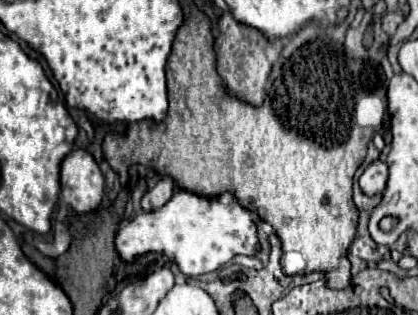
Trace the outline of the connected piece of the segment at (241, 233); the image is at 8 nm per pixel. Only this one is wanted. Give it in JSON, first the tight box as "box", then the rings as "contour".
{"box":[115,188,261,278],"contour":[[[181,188],[161,208],[139,212],[127,226],[119,228],[115,246],[127,262],[145,252],[165,252],[189,278],[215,272],[237,254],[257,256],[261,252],[253,214],[231,192],[207,198]]]}

